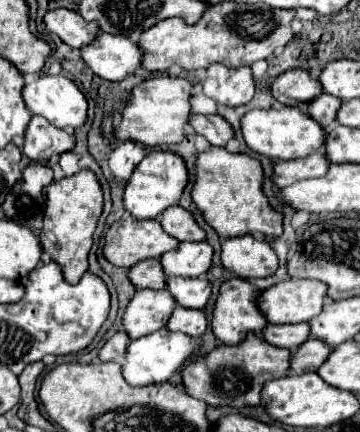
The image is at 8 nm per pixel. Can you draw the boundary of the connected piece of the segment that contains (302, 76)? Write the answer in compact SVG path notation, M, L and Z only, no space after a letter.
M286 70L272 82L272 96L284 106L300 106L322 94L316 80L306 70Z

